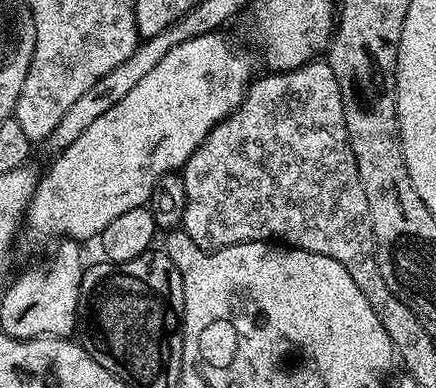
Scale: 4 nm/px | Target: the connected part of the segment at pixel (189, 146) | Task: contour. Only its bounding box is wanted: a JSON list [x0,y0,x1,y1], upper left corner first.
[24,31,255,241]

